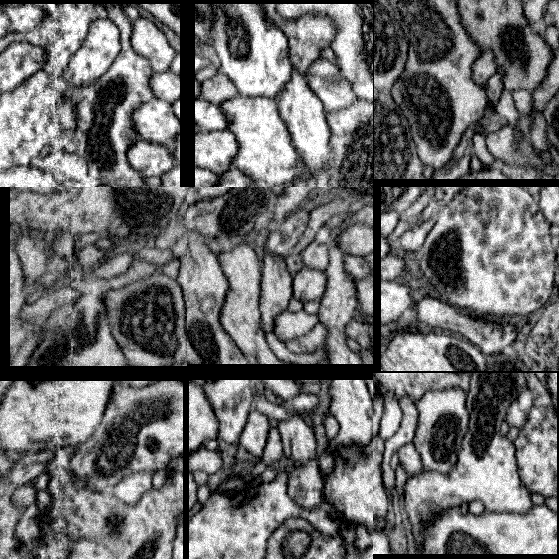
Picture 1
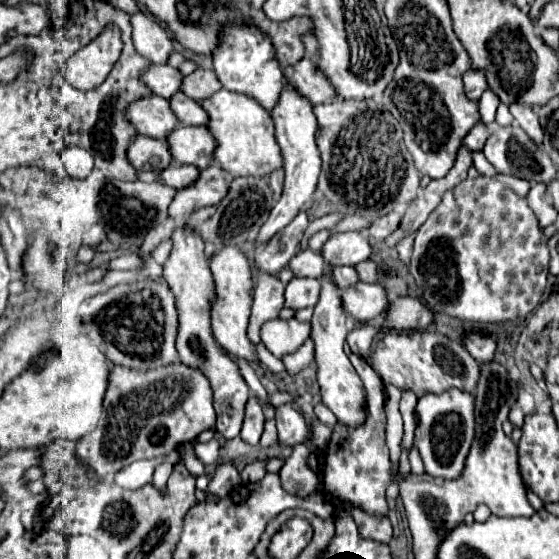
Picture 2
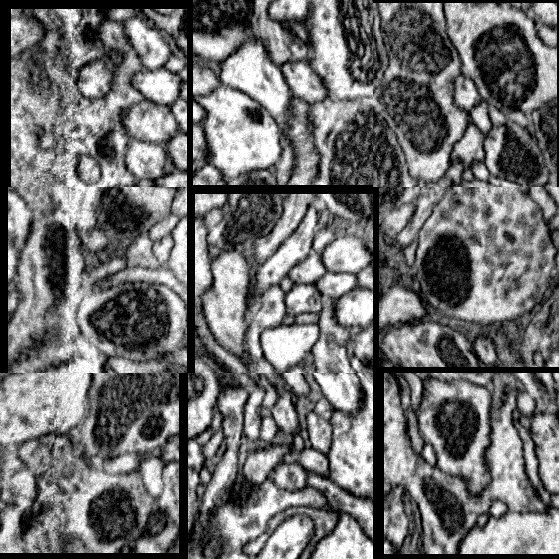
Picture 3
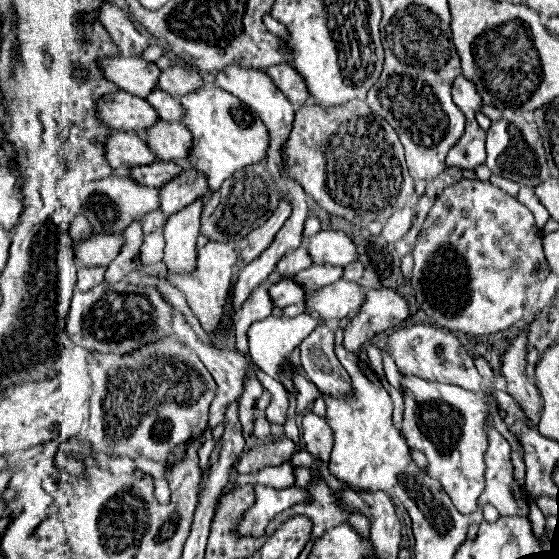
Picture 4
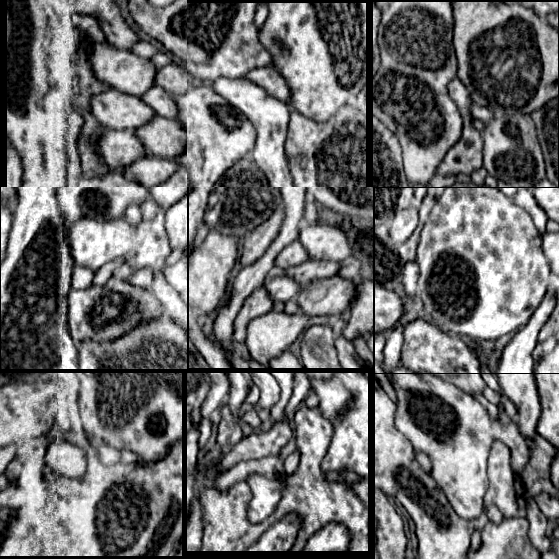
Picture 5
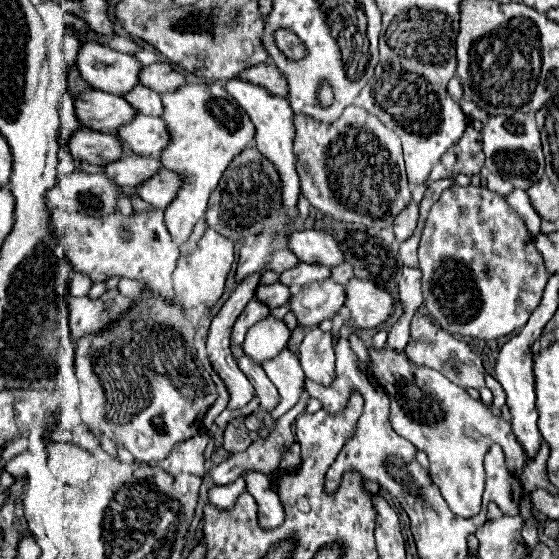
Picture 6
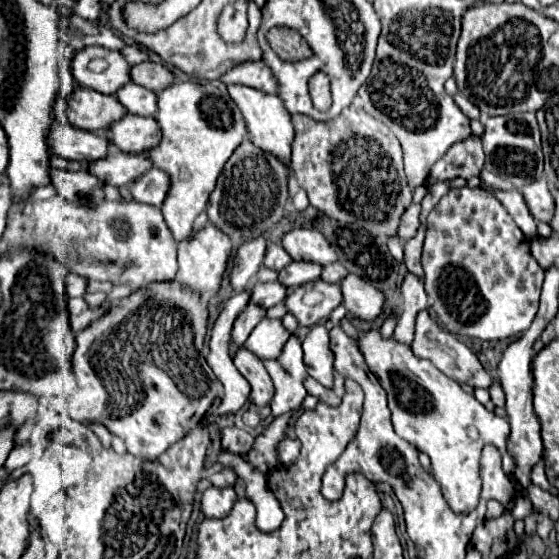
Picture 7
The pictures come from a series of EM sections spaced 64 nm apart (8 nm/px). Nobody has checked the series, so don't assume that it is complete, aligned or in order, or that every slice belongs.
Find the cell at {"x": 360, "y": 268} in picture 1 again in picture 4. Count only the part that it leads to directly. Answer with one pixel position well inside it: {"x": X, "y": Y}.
{"x": 313, "y": 279}

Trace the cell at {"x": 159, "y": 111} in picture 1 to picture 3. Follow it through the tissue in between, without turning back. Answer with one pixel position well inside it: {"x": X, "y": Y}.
{"x": 146, "y": 121}

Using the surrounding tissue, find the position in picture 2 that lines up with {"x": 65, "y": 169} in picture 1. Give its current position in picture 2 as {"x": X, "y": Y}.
{"x": 72, "y": 166}

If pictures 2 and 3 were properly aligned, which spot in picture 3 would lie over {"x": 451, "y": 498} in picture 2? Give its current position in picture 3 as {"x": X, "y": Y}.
{"x": 462, "y": 493}

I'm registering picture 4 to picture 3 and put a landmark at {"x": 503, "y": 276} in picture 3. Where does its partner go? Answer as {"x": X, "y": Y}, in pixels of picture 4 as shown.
{"x": 497, "y": 282}

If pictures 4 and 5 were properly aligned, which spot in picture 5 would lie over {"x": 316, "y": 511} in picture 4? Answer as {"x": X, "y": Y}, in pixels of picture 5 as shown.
{"x": 310, "y": 503}

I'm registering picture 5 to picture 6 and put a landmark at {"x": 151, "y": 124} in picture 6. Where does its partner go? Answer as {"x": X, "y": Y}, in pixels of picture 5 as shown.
{"x": 158, "y": 124}

